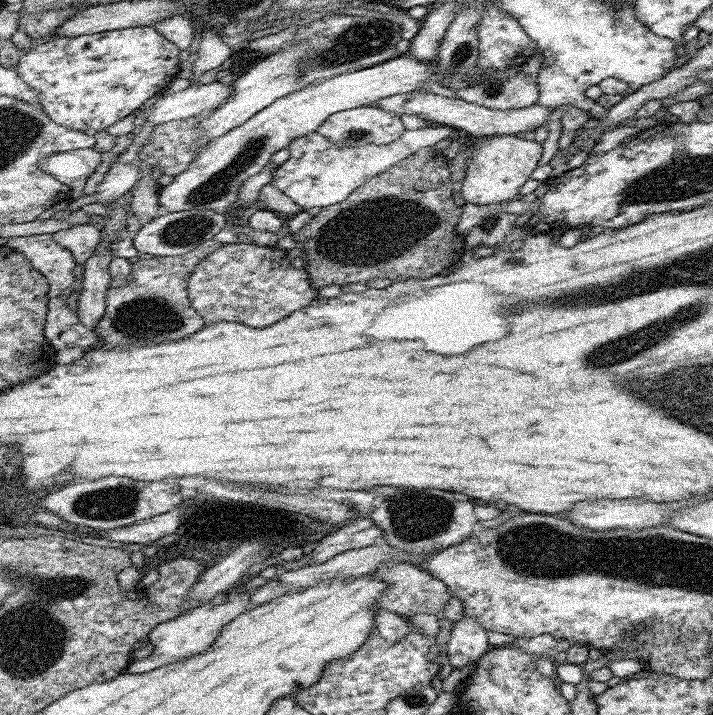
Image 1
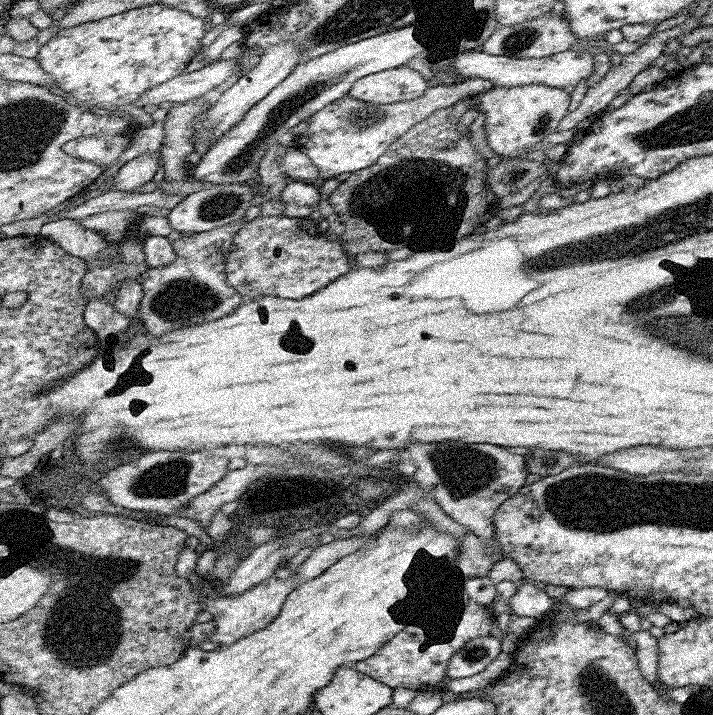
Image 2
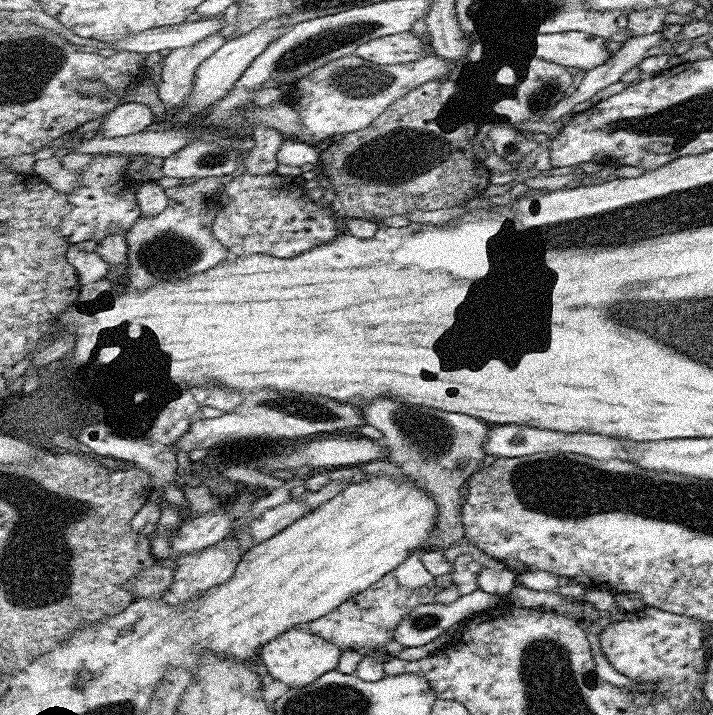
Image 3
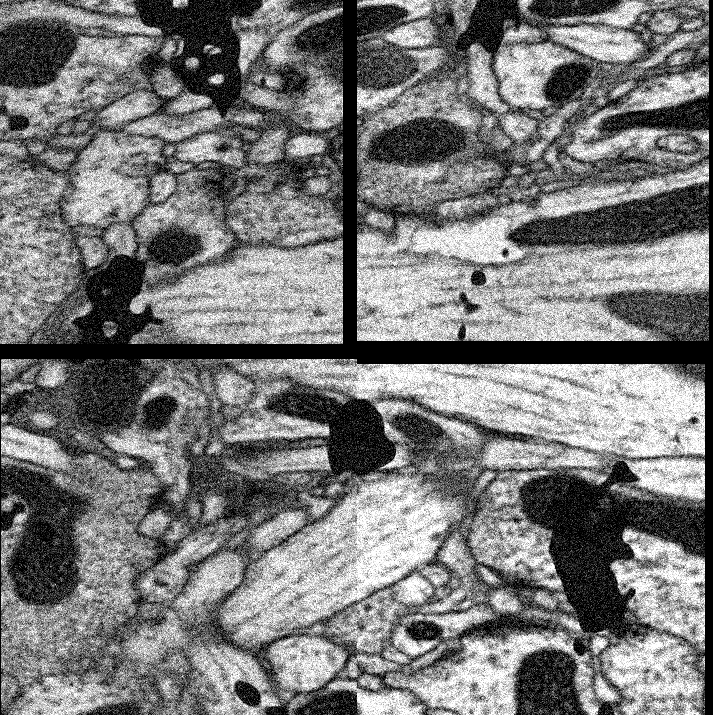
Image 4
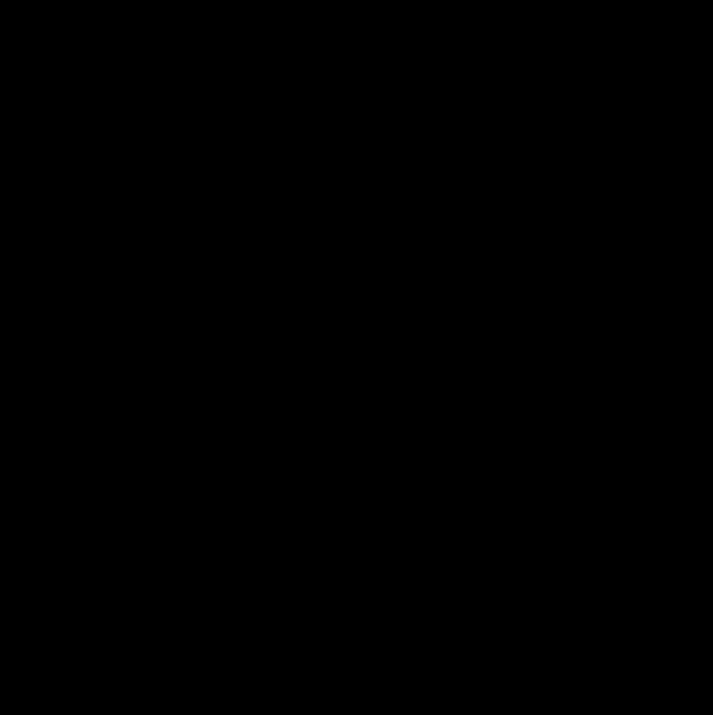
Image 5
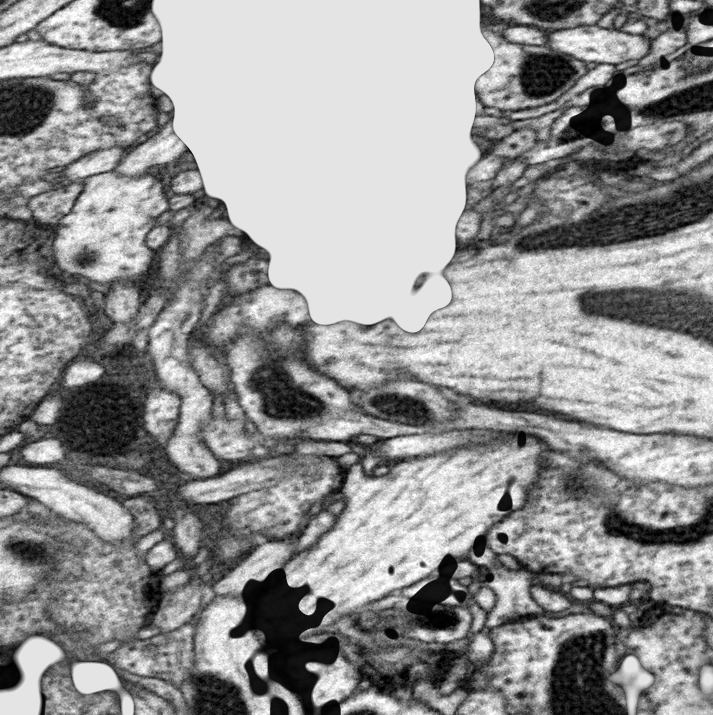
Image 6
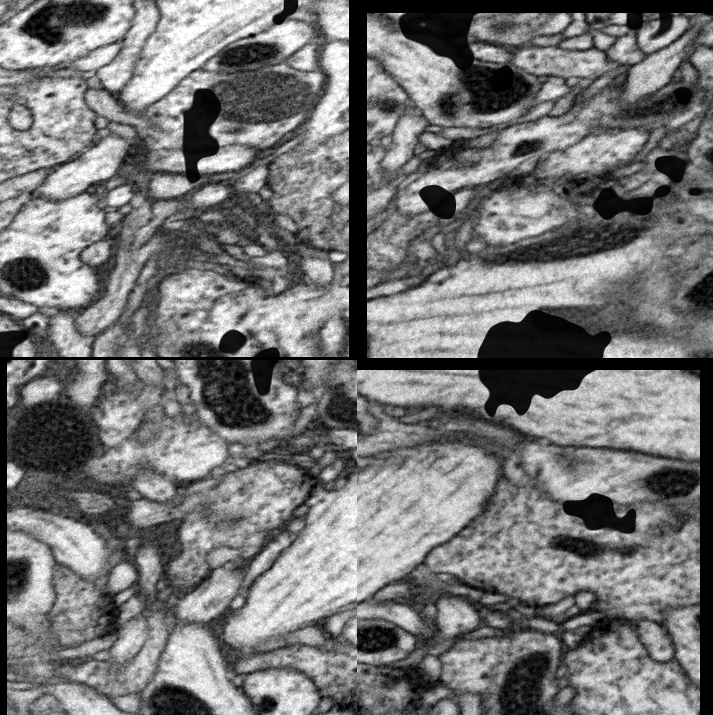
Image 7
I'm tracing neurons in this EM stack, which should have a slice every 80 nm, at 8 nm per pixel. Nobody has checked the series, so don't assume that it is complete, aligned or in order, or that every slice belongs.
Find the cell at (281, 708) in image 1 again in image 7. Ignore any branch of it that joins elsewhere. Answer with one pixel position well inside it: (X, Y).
(288, 697)

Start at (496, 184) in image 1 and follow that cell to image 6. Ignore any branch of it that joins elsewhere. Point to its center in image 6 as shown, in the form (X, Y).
(506, 76)

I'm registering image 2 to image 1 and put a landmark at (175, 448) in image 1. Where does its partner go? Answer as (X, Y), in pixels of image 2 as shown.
(223, 422)

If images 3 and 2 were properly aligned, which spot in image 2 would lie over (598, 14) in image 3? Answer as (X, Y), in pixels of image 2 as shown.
(590, 31)

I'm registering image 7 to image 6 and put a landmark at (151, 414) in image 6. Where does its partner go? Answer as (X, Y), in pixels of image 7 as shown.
(109, 433)

